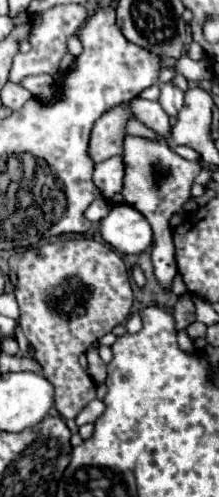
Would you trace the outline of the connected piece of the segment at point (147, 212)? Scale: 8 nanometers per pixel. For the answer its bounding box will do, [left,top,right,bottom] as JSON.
[123,137,203,287]

